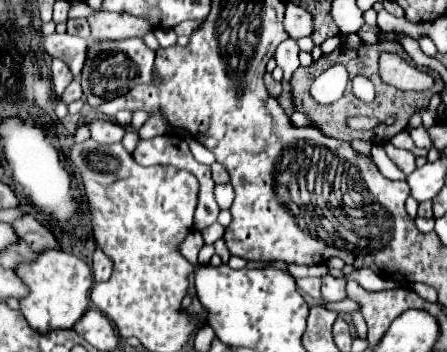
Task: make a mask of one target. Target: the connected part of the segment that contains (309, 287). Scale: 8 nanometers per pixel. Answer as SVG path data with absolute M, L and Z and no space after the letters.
M303 278L303 280L299 280L299 282L297 282L297 286L299 286L305 294L309 294L311 298L321 300L321 294L319 294L319 288L321 288L321 278Z

